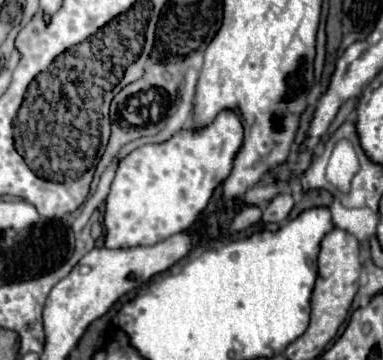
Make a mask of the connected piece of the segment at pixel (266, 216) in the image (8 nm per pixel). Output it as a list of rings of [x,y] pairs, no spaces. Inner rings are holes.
[[[285,190],[285,192],[279,192],[263,210],[263,222],[275,222],[275,224],[281,224],[283,220],[287,220],[289,212],[293,208],[293,198],[291,194]]]

